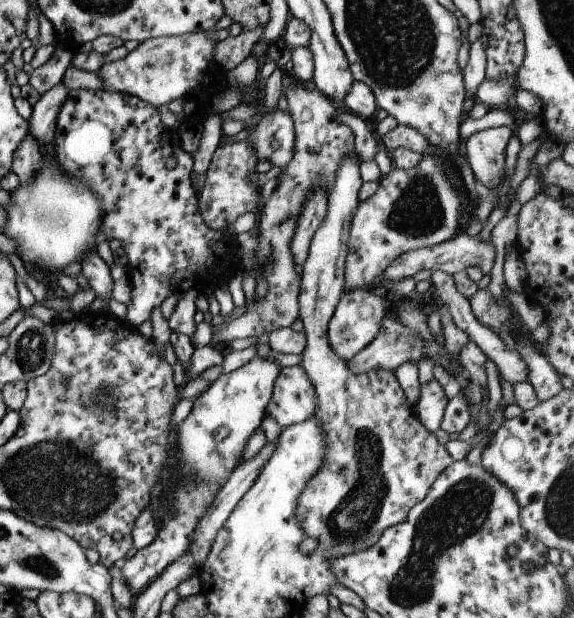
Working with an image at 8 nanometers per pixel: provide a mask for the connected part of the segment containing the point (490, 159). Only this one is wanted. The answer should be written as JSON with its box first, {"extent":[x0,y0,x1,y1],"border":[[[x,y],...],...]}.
{"extent":[465,127,511,191],"border":[[[496,127],[478,131],[466,139],[465,157],[469,169],[474,180],[488,190],[496,191],[505,180],[503,157],[511,133],[508,127]]]}

